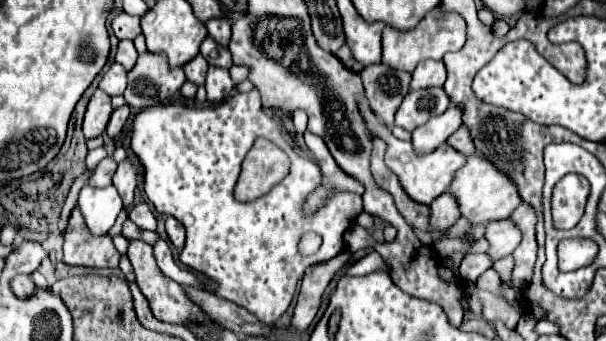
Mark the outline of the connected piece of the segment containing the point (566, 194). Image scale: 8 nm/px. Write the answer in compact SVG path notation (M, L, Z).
M576 174L564 176L556 186L552 194L552 218L554 226L560 228L572 228L580 222L580 216L584 214L586 200L588 200L590 184Z

